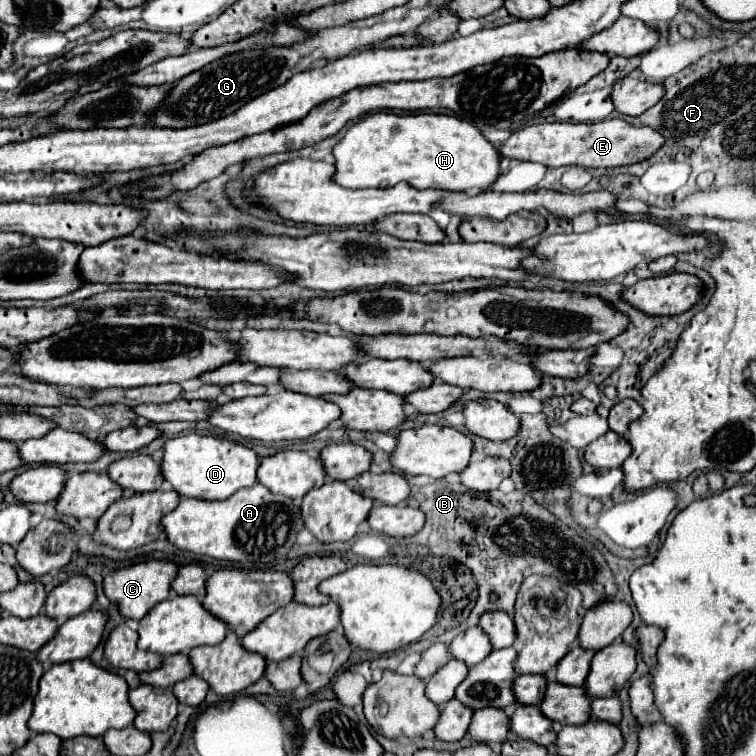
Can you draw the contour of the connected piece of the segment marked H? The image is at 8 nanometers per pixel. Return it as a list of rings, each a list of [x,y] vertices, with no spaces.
[[[392,112],[366,114],[336,144],[334,158],[336,158],[334,182],[354,190],[392,188],[400,180],[406,180],[410,186],[418,190],[438,188],[464,192],[475,188],[484,191],[492,188],[492,184],[500,176],[500,152],[496,150],[496,146],[490,144],[474,124],[448,114],[410,114],[410,116],[398,116]]]

